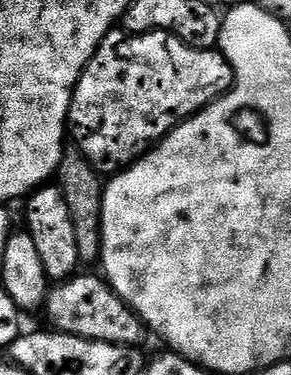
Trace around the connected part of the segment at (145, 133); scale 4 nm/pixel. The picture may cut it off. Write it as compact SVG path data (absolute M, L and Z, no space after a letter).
M112 30L102 39L96 54L88 62L78 87L74 89L68 121L72 140L78 143L75 144L77 151L86 156L88 162L92 162L97 172L103 174L117 174L130 167L183 120L195 116L219 96L226 95L236 79L234 67L226 61L221 51L194 48L172 32L155 30L143 36L129 36L126 32L118 31Z

